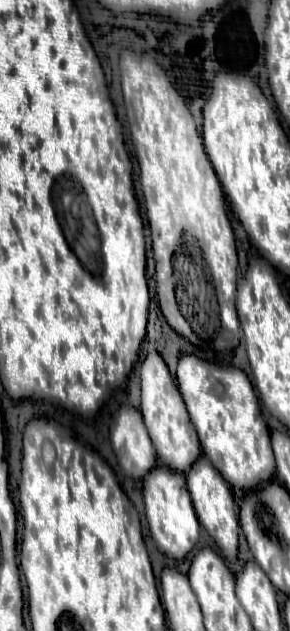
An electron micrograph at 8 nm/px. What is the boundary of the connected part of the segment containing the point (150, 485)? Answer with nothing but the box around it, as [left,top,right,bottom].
[143,466,201,560]

